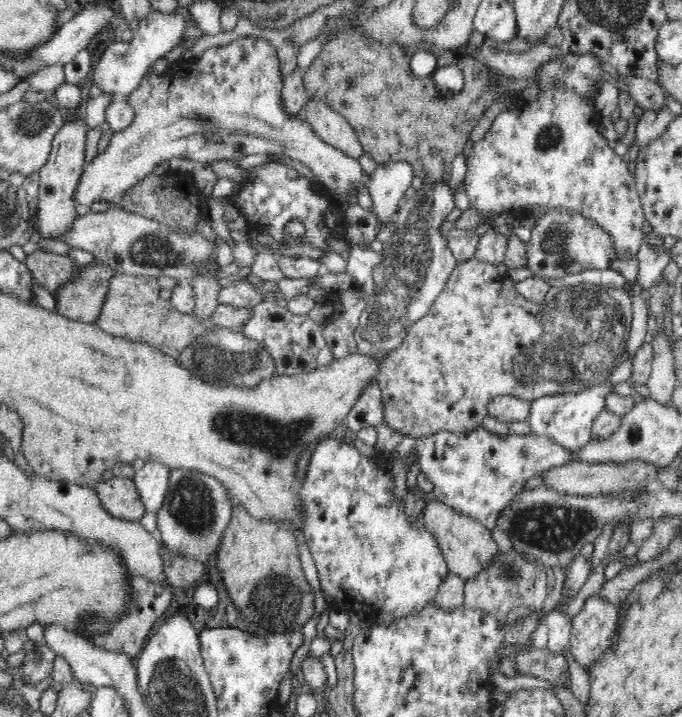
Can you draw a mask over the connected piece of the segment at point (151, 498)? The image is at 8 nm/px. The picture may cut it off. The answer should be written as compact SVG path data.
M158 461L137 464L133 477L134 485L144 503L146 512L157 512L169 490L170 468Z

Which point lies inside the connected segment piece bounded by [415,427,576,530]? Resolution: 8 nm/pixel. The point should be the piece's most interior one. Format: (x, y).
(478, 473)

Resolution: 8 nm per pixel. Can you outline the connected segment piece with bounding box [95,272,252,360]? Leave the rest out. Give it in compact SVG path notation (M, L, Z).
M117 272L110 280L108 296L102 304L102 312L95 324L110 334L148 344L158 348L164 355L180 360L181 353L186 347L199 340L202 343L205 342L206 335L211 334L213 328L230 328L232 331L240 331L242 324L252 316L250 309L219 304L211 317L198 321L193 313L178 312L160 298L160 288L155 277Z

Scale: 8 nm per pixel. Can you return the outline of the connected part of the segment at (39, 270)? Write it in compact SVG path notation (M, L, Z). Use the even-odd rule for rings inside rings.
M40 249L27 255L25 265L28 267L35 284L42 286L51 294L54 294L60 285L79 275L80 268L66 255L46 253Z

